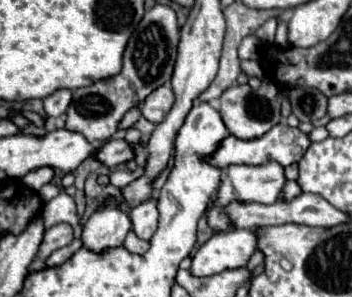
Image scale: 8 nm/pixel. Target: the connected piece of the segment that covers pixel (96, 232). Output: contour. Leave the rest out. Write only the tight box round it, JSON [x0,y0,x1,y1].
[82,199,130,253]

